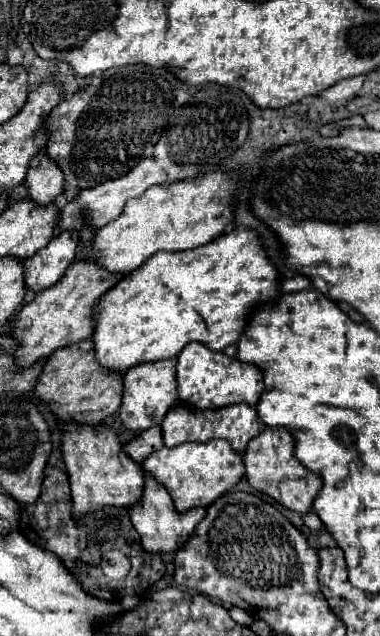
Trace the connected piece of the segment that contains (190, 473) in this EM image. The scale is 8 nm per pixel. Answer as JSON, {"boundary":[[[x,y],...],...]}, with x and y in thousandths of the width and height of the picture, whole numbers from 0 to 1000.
{"boundary":[[[558,692],[542,698],[495,695],[463,704],[426,704],[395,714],[395,720],[374,726],[374,736],[384,745],[411,752],[411,758],[421,758],[442,770],[458,799],[474,805],[521,796],[553,796],[558,786],[579,783],[589,774],[616,767],[642,748],[637,717],[616,711],[595,692]]]}

